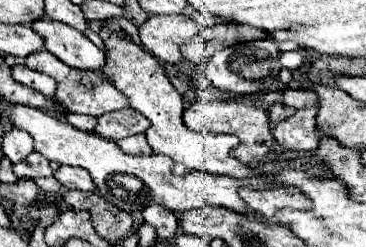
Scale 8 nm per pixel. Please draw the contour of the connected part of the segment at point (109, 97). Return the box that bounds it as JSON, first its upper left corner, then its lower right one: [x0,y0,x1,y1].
[26,50,130,118]

